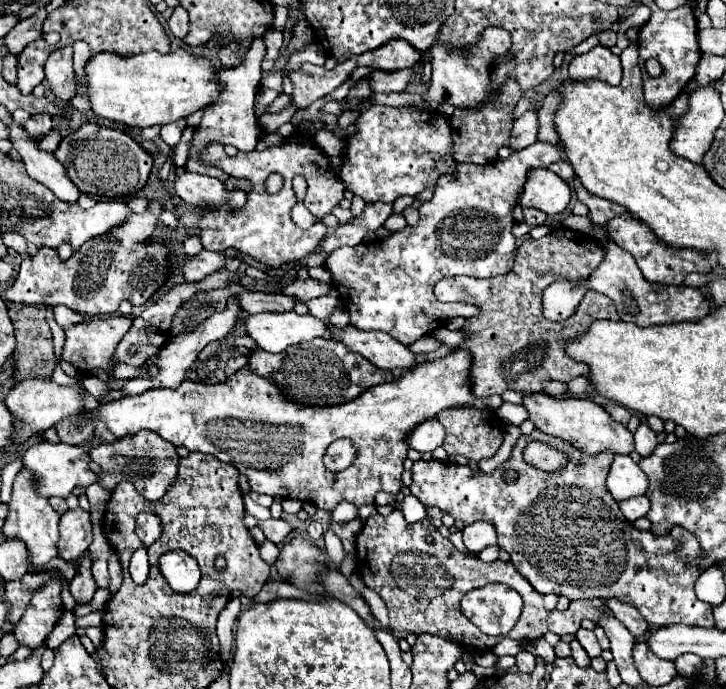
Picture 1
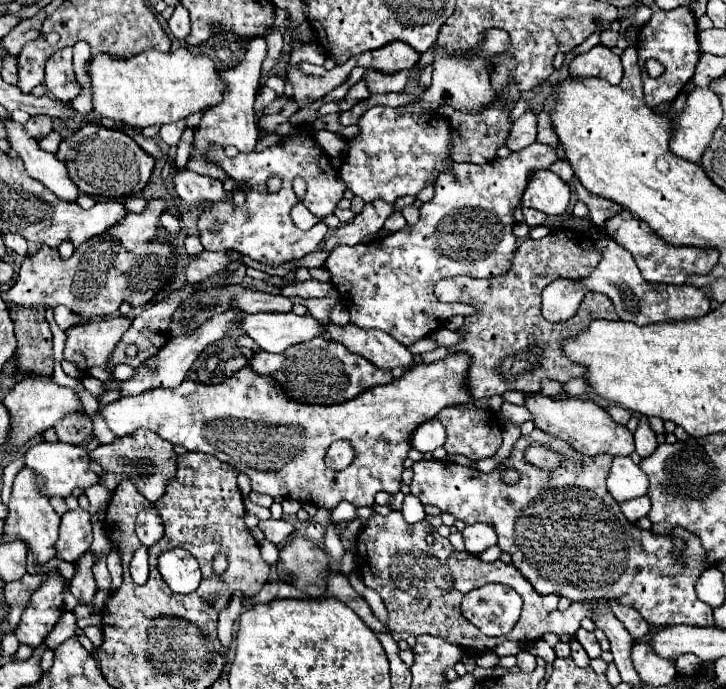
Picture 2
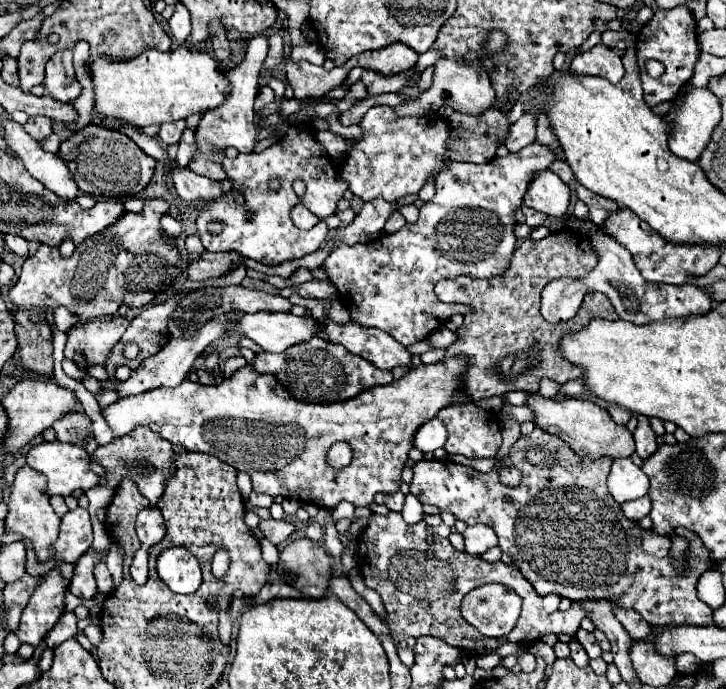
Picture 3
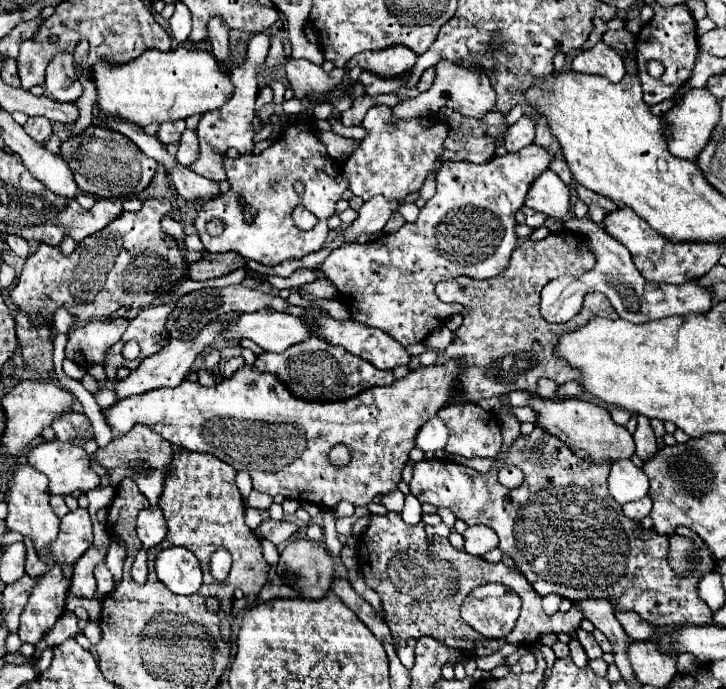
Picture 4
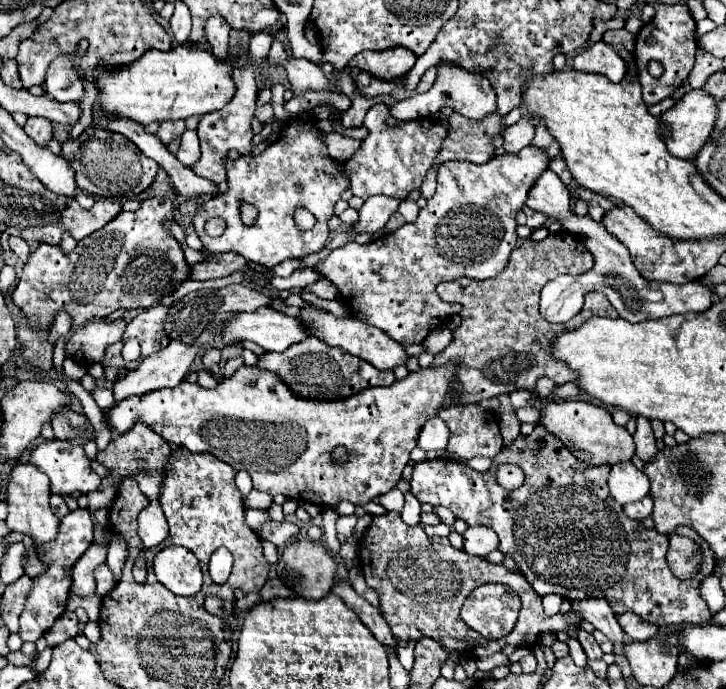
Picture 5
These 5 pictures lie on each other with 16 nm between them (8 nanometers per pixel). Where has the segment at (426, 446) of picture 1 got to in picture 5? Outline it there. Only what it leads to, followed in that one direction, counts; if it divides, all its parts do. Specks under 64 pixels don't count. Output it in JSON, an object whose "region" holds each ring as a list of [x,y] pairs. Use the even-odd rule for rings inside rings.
{"region":[[[434,416],[424,424],[418,436],[418,446],[424,450],[444,450],[448,444],[448,438],[450,438],[448,426],[444,424],[444,420]]]}

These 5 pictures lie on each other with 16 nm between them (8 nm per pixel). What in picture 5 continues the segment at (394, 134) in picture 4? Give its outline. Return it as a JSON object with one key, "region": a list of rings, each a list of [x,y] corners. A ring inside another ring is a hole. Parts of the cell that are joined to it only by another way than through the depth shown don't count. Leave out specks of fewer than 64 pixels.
{"region":[[[374,104],[366,112],[364,126],[370,134],[364,140],[362,148],[358,148],[358,152],[346,162],[350,190],[354,196],[360,196],[362,200],[374,194],[404,200],[412,190],[420,188],[426,172],[430,170],[430,166],[434,166],[436,152],[440,150],[440,144],[446,136],[446,130],[440,124],[432,122],[432,118],[406,120],[398,128],[386,126],[384,122],[388,118],[388,106],[384,104]]]}

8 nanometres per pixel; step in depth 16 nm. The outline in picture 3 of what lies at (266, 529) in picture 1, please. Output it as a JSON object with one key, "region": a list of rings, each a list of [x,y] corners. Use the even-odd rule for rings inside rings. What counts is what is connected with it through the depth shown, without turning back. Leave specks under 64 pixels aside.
{"region":[[[272,518],[260,522],[258,528],[262,530],[264,538],[270,540],[272,544],[276,544],[276,546],[282,544],[282,542],[286,542],[296,532],[296,526],[294,524],[290,524],[286,520],[272,520]]]}

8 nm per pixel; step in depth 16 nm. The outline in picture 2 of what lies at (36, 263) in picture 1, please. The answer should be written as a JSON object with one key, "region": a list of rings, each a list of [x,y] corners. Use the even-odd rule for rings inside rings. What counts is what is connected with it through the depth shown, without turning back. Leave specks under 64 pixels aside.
{"region":[[[148,200],[142,214],[128,212],[118,224],[108,228],[106,232],[88,238],[84,244],[80,244],[74,254],[66,260],[60,258],[56,248],[42,246],[34,256],[26,256],[18,282],[6,292],[6,300],[12,304],[20,304],[24,308],[56,308],[64,304],[74,314],[80,314],[84,322],[96,316],[110,316],[114,314],[122,302],[128,302],[130,306],[146,306],[154,300],[154,296],[164,290],[170,280],[176,274],[178,254],[172,244],[160,240],[158,228],[160,228],[160,216],[168,210],[168,204],[164,200]]]}

